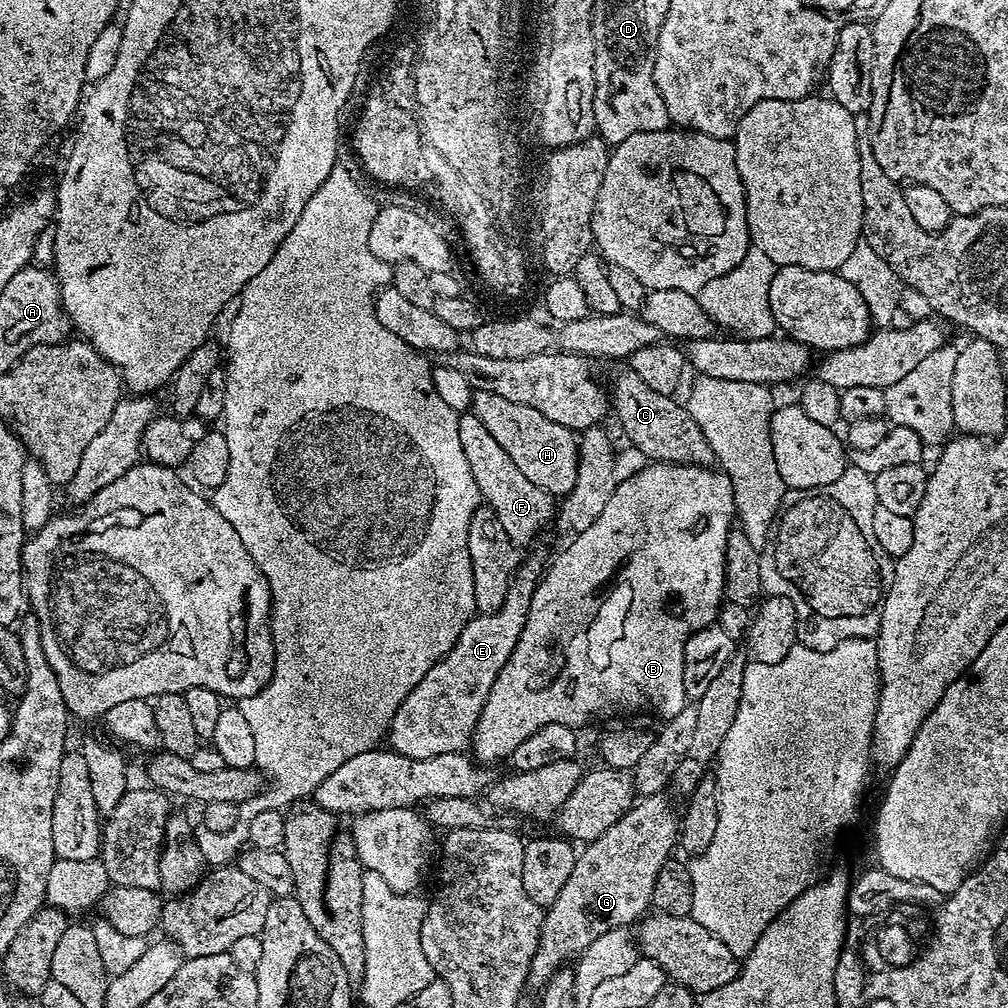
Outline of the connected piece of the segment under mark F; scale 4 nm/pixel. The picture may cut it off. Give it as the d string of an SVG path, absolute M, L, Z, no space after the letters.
M474 414L460 416L458 442L462 442L462 454L466 454L466 462L470 462L475 491L482 497L483 503L494 510L498 522L502 522L502 527L514 543L518 546L530 543L551 522L552 516L554 520L553 497L546 490L534 486L534 482L530 482L530 478L526 478L526 474L514 466L510 454L506 454L506 450L494 442L490 430L486 430L486 426L482 426Z

